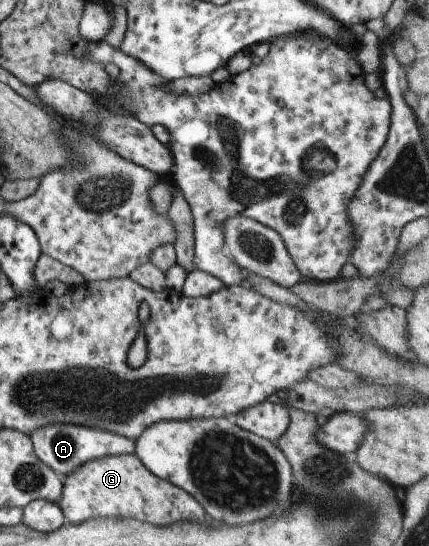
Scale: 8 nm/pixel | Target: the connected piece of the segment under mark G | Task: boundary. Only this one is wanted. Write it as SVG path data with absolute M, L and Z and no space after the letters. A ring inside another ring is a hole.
M109 455L83 463L79 469L63 477L63 493L60 503L63 517L71 523L81 523L91 517L137 517L153 525L171 525L179 519L205 521L201 505L169 481L159 479L133 455Z

